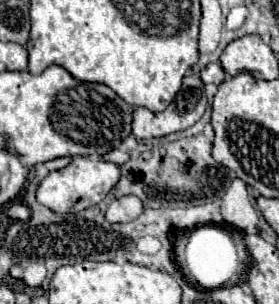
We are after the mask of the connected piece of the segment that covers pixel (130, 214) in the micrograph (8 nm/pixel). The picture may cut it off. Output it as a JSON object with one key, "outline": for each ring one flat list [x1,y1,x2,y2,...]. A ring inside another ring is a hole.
{"outline":[[122,196,122,198,116,198,108,206,104,218,108,222,112,222,112,224,124,224,124,222,136,220,142,214,142,210,144,210,144,206,142,206,140,198,136,198,136,196]]}

